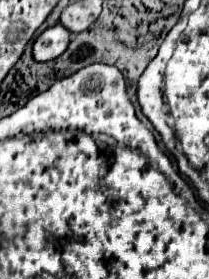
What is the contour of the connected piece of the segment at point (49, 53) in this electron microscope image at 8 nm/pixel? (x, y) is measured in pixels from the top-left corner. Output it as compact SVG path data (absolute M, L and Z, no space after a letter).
M61 24L47 28L43 34L37 36L37 40L33 44L33 60L47 62L47 60L59 58L69 46L69 36L71 36L71 32L67 32Z

